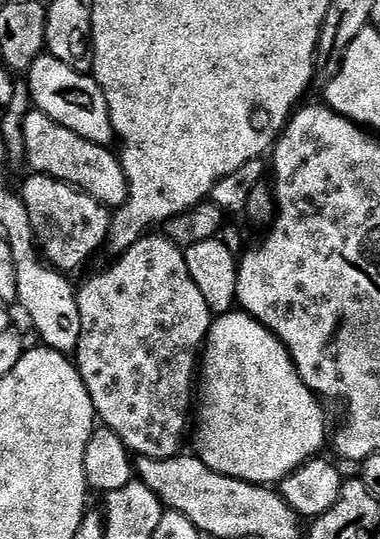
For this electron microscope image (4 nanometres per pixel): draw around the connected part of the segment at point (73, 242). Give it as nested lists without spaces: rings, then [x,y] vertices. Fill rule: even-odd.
[[[29,174],[20,196],[29,209],[30,225],[40,244],[45,260],[59,272],[73,273],[101,245],[107,242],[112,216],[109,206],[103,205],[85,189],[48,174]]]

